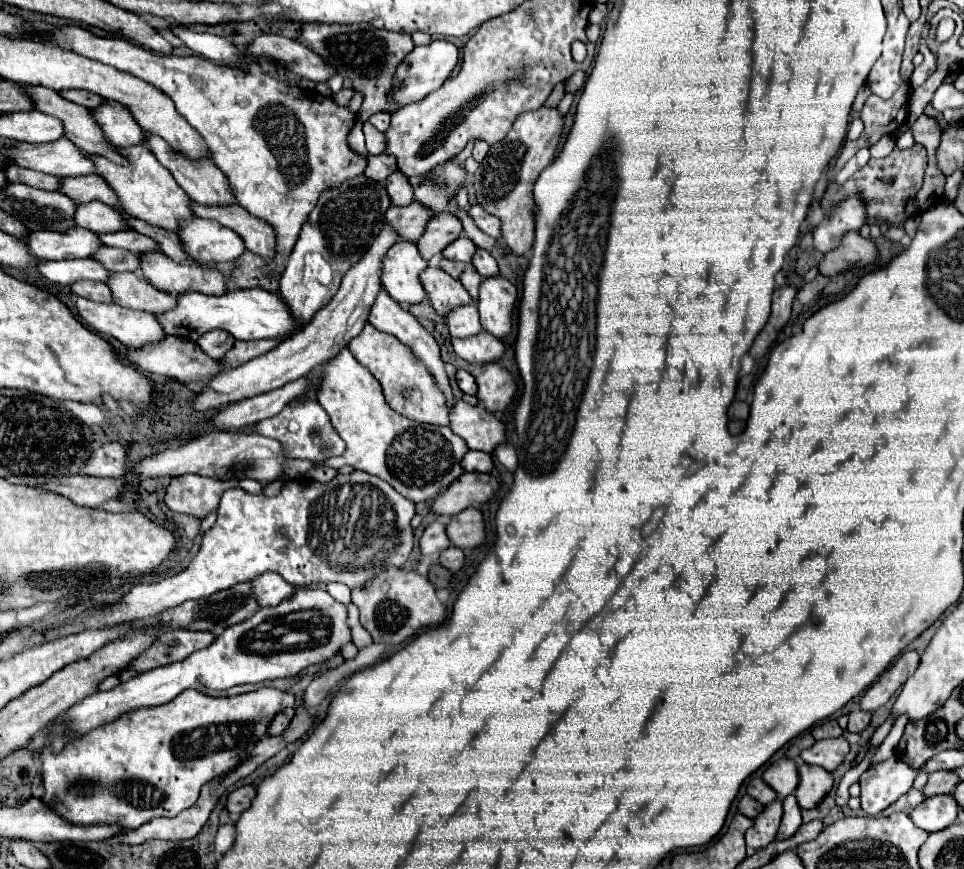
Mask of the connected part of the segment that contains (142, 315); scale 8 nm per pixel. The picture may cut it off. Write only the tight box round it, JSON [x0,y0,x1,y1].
[75,298,165,348]

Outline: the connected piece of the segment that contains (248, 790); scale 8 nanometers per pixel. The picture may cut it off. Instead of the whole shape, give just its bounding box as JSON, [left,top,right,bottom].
[227,786,255,814]

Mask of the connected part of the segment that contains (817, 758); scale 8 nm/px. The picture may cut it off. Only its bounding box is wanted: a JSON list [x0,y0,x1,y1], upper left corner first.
[801,736,849,772]

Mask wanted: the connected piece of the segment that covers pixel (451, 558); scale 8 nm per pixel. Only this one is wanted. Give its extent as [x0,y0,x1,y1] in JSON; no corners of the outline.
[439,546,465,572]

